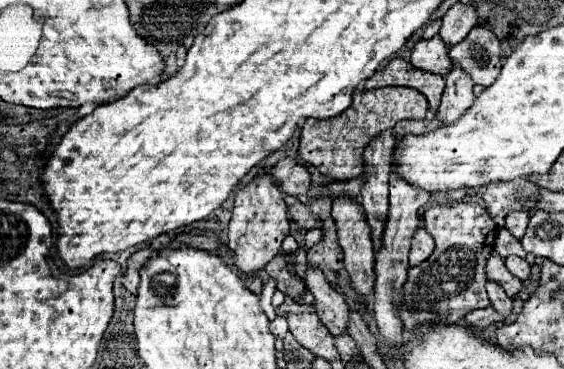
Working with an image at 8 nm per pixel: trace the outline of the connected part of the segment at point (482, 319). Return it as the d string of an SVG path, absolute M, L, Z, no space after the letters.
M492 306L486 310L474 310L474 312L470 312L470 316L466 316L466 322L470 322L470 328L480 328L480 330L484 330L490 324L500 322L500 320L504 320L504 318Z

